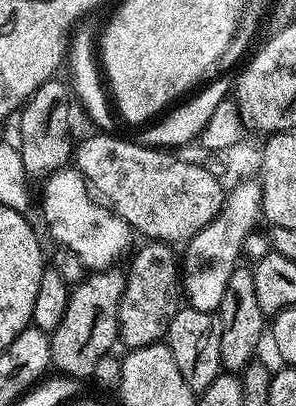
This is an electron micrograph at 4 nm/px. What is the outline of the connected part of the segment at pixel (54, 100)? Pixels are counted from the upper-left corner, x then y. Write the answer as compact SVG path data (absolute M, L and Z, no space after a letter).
M54 79L43 83L24 102L19 150L25 170L38 169L42 175L50 175L70 164L75 153L75 141L69 138L69 99L71 101L70 86Z

